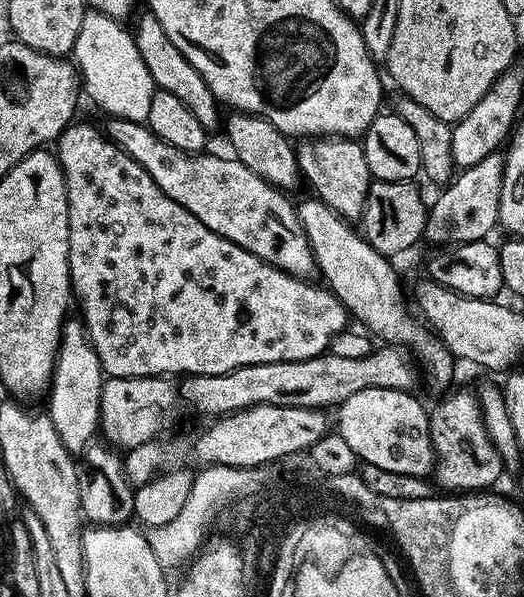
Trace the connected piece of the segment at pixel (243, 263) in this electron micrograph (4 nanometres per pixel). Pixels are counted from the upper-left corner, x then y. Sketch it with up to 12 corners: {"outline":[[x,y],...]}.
{"outline":[[100,129],[57,141],[108,377],[308,360],[330,288],[209,230]]}

